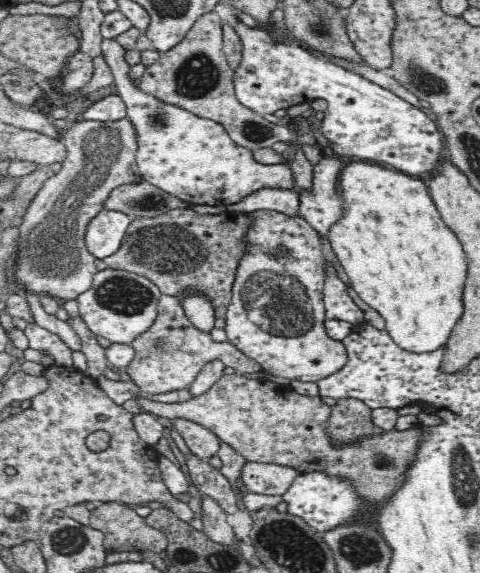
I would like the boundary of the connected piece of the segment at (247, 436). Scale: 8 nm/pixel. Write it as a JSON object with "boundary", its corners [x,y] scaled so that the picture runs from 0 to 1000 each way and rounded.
{"boundary":[[[496,649],[465,653],[433,684],[388,702],[338,705],[296,693],[296,686],[279,691],[302,721],[342,731],[398,733],[435,747],[515,805],[604,813],[621,825],[667,820],[723,831],[769,876],[808,873],[833,848],[846,810],[867,799],[875,761],[865,743],[842,752],[804,752],[731,777],[696,777],[679,754],[688,709],[665,693],[646,695],[560,665],[517,661]]]}

